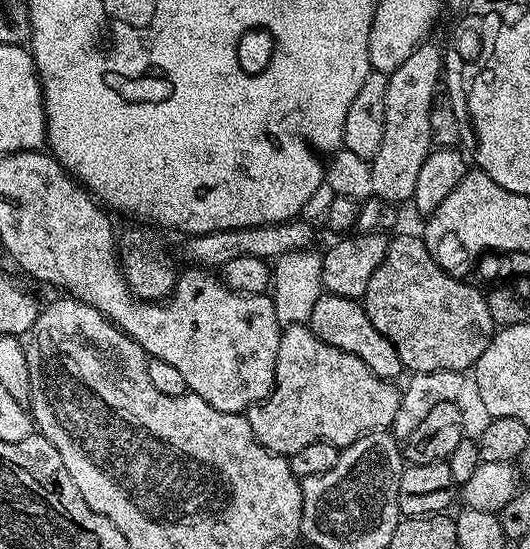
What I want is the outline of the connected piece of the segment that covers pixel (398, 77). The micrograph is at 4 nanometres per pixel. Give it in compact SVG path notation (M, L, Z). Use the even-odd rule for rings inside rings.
M426 42L416 48L394 72L389 73L387 82L387 118L383 126L383 142L379 146L379 154L371 161L371 186L373 196L378 200L383 200L387 204L400 206L401 203L412 201L415 194L415 182L419 179L419 170L423 167L423 162L429 156L434 147L431 138L431 106L433 99L439 95L439 85L443 80L443 52L437 49L433 42Z

